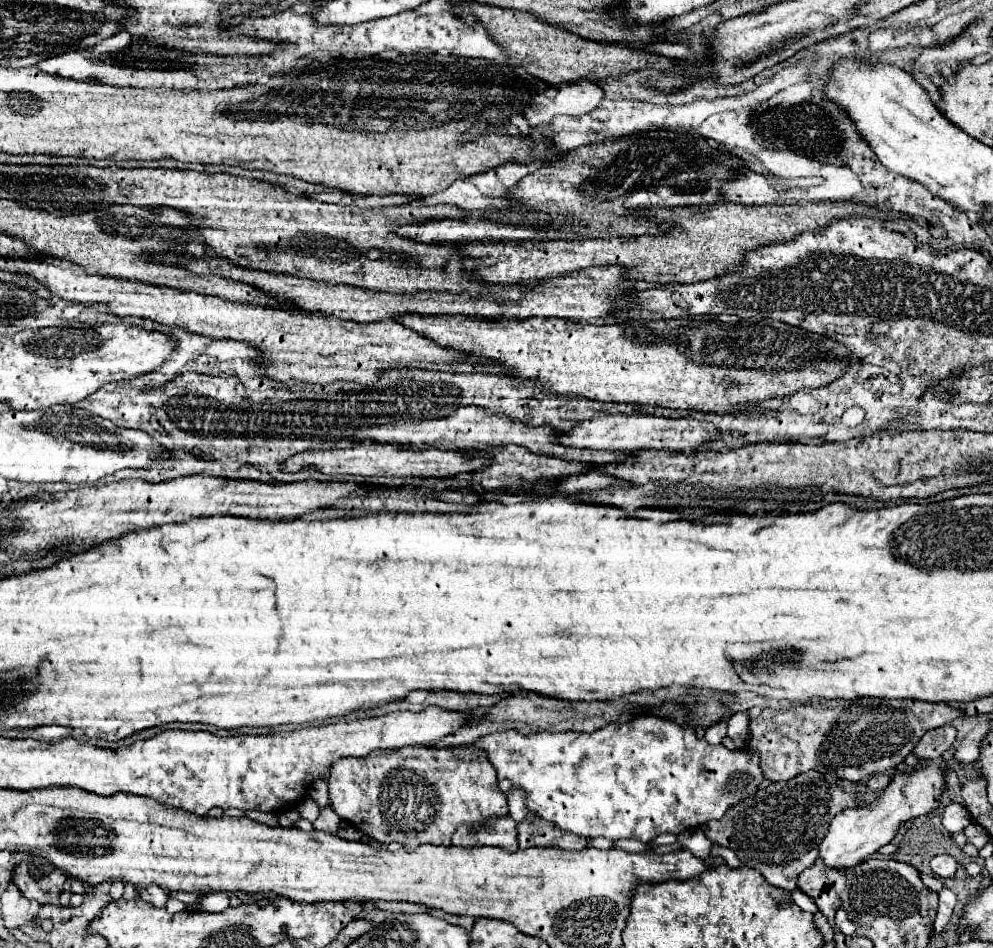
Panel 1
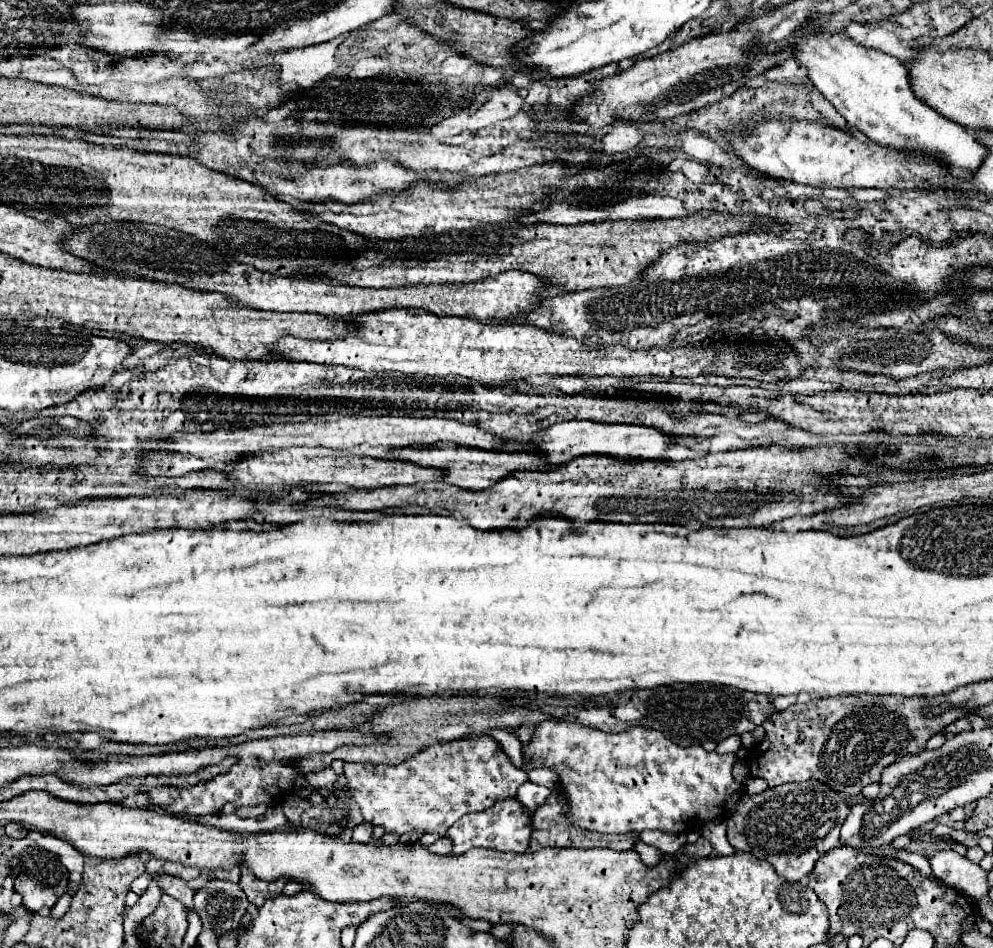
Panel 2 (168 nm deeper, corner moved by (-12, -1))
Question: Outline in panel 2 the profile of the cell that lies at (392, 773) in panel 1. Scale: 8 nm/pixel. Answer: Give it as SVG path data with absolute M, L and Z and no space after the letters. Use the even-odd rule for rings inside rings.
M467 736L451 744L429 746L427 750L415 754L401 764L355 764L345 762L345 780L349 794L359 804L363 820L369 824L383 826L385 832L407 834L407 832L431 832L435 836L445 836L447 830L465 814L487 810L501 798L513 798L517 786L529 780L527 772L515 768L507 754L491 736Z

